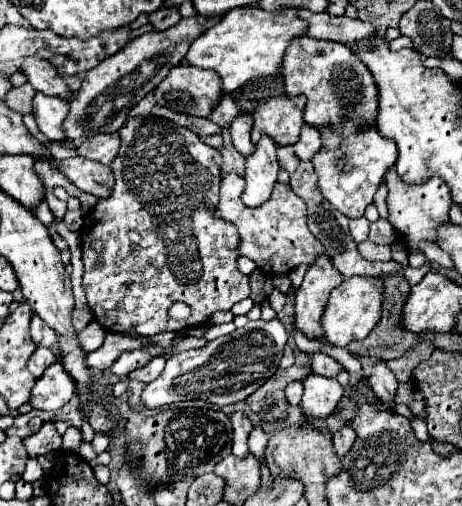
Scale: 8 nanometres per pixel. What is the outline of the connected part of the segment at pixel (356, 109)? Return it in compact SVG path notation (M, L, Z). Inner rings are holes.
M296 39L290 43L286 55L284 55L284 83L286 83L286 95L306 97L306 109L304 109L304 119L312 127L328 127L328 125L338 125L342 119L354 119L360 127L376 127L378 121L378 87L374 87L374 77L362 63L358 63L358 57L354 51L342 43L336 41L322 41L322 39Z

